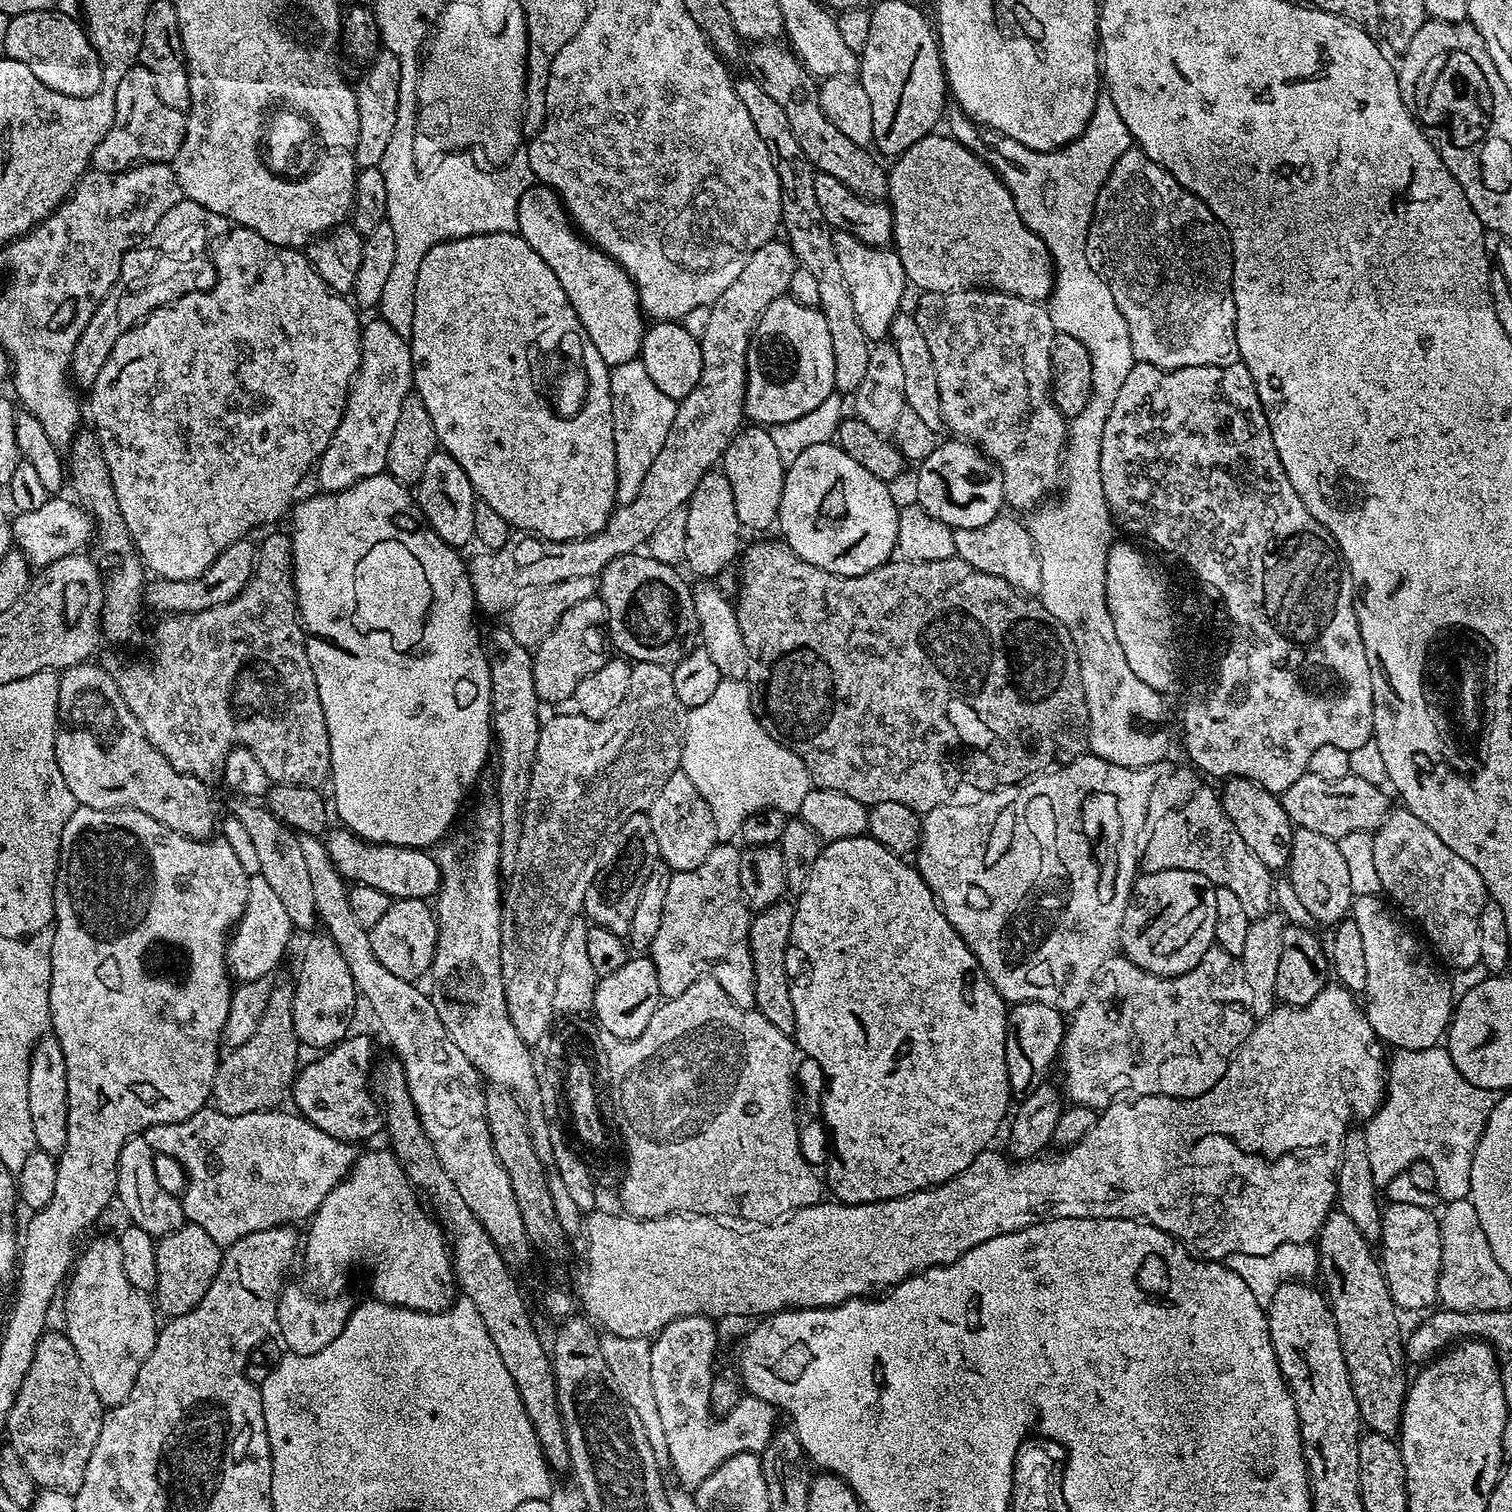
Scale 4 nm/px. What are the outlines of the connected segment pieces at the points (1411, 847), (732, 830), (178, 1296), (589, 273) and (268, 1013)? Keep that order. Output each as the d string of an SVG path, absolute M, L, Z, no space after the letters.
M1403 806L1389 811L1372 841L1381 889L1389 892L1420 923L1419 931L1426 940L1428 935L1431 951L1452 970L1480 963L1478 918L1489 895L1478 870L1466 858L1458 858L1422 818Z
M721 678L714 690L714 695L703 706L691 709L688 714L680 767L686 774L686 778L694 782L698 794L706 798L706 806L710 806L710 814L714 814L716 839L720 842L728 842L739 837L742 822L746 822L746 818L750 818L750 814L758 810L773 808L782 810L786 814L799 813L802 801L814 786L802 758L798 758L798 754L794 754L785 744L776 739L762 723L758 712L756 717L755 710L757 712L754 707L753 693L744 680Z
M187 1222L178 1230L159 1237L155 1245L155 1307L164 1318L186 1314L194 1306L198 1306L198 1302L202 1302L202 1294L210 1290L210 1282L214 1282L214 1274L218 1274L218 1266L224 1257L221 1245L216 1244L214 1238L210 1238L210 1234L202 1230L202 1226L194 1226Z
M539 182L533 183L531 188L518 198L518 226L516 232L554 270L554 278L566 290L566 298L570 298L570 306L574 306L574 314L578 322L586 330L594 350L602 354L602 362L609 366L615 366L622 362L630 362L637 359L640 355L640 344L644 340L646 331L646 313L640 307L640 295L634 286L634 282L626 274L626 270L614 258L610 258L596 245L585 240L579 232L576 231L573 223L568 218L568 212L564 209L564 203L560 201L559 194L552 188L546 187Z
M277 983L270 994L270 1002L266 1002L266 1010L262 1010L262 1022L258 1022L258 1030L254 1030L254 1034L250 1034L242 1046L231 1049L216 1065L210 1097L216 1111L237 1116L276 1110L283 1105L280 1103L289 1095L292 1079L298 1071L296 1055L302 1051L294 1030L293 991L291 983Z

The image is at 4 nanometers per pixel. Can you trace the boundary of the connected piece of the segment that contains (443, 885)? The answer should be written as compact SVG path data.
M495 803L476 808L480 824L457 823L448 835L435 845L434 855L440 871L440 891L434 900L438 925L436 953L432 959L430 999L438 1018L458 1050L469 1058L489 1085L507 1090L517 1097L537 1095L538 1066L532 1061L533 1049L518 1034L508 1017L506 981L502 978L502 877L500 875L500 810Z

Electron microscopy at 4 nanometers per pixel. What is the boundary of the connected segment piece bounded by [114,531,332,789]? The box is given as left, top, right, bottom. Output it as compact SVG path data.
M287 531L272 532L261 543L256 558L256 571L253 572L248 585L241 590L230 602L222 606L214 606L210 610L197 612L182 612L168 614L152 632L152 664L124 664L120 669L115 669L114 677L118 690L130 706L134 718L138 718L138 726L146 734L146 738L182 774L190 774L194 778L205 782L219 777L224 770L224 759L230 754L232 748L248 748L254 758L258 758L262 770L266 770L272 784L297 784L307 788L317 789L321 782L330 776L332 759L330 758L330 738L326 730L326 718L322 714L322 702L318 698L318 686L314 678L314 670L310 666L310 658L306 654L304 637L306 635L301 622L300 610L296 606L296 587L292 577L292 538Z

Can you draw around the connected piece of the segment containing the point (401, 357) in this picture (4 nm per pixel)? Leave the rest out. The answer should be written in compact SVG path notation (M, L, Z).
M373 318L360 330L360 369L348 389L342 422L321 454L314 469L314 477L324 494L341 492L362 478L374 478L387 469L386 454L390 454L390 438L402 411L402 402L413 391L412 350L409 341L399 336L385 320Z

